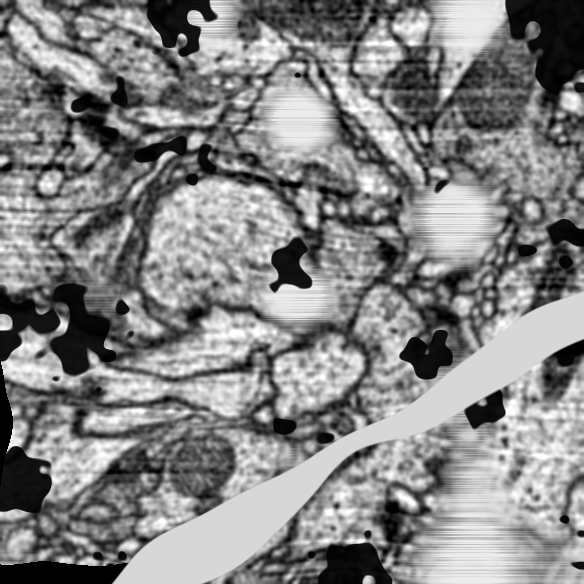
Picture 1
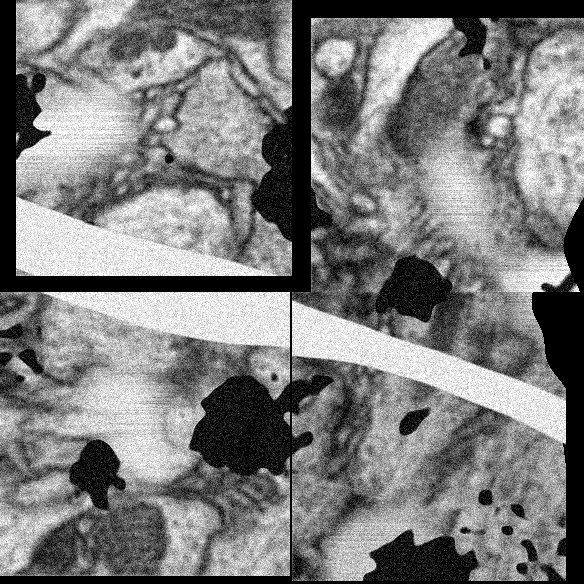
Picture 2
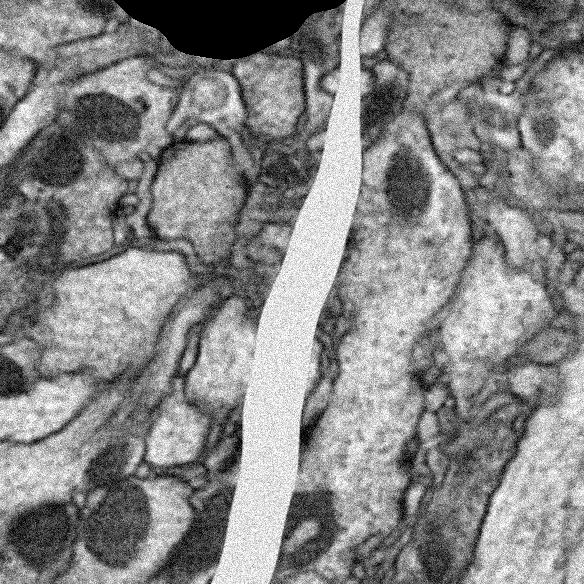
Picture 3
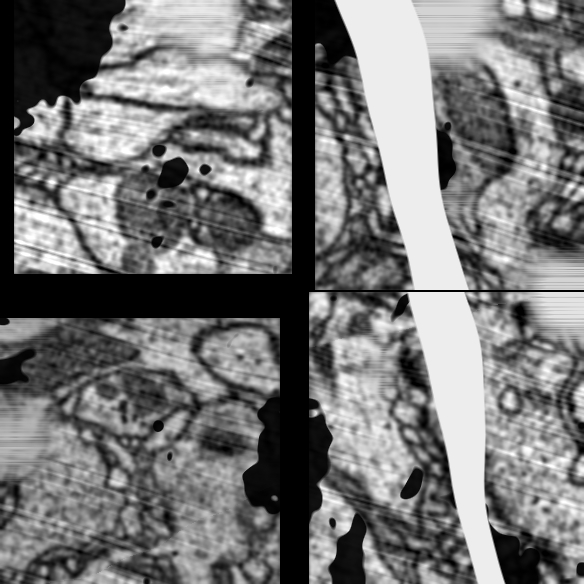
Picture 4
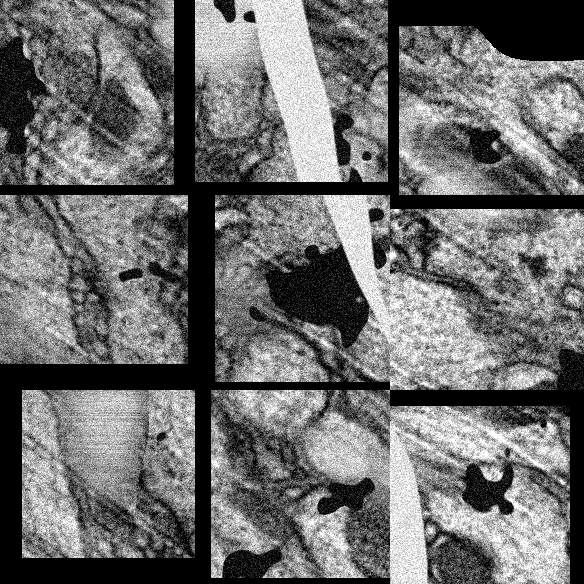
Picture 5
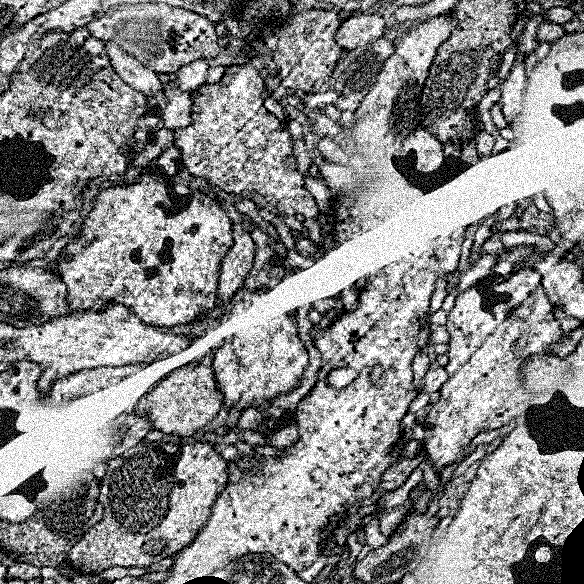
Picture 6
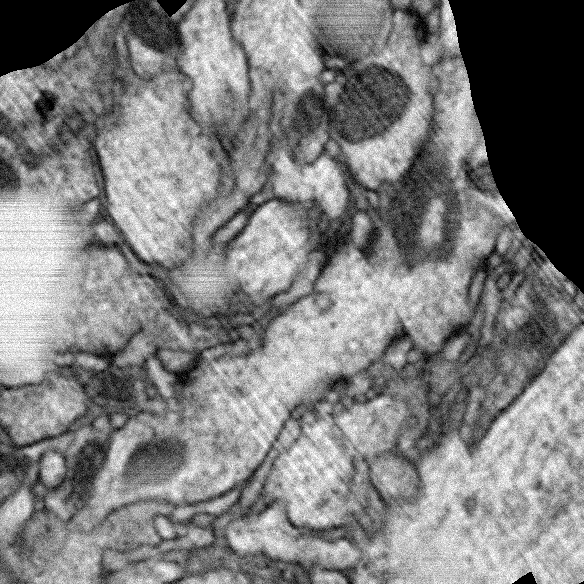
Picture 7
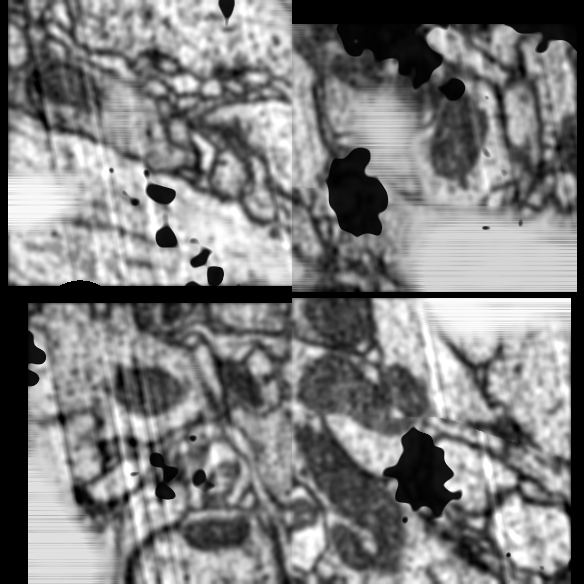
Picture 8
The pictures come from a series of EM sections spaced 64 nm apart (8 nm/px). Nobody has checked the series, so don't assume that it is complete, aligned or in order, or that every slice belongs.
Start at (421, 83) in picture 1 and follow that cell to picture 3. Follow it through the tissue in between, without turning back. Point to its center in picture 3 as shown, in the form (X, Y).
(375, 111)

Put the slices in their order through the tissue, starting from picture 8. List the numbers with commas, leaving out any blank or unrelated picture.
8, 3, 7, 5, 6, 4, 2, 1

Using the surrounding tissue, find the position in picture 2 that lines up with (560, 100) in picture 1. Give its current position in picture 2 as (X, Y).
(489, 126)

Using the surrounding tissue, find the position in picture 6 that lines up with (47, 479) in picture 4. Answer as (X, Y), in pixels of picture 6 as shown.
(259, 121)

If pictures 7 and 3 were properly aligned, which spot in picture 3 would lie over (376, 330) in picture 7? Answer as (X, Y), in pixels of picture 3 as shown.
(394, 436)

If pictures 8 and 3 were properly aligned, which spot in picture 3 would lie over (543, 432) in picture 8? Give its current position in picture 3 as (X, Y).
(140, 318)

